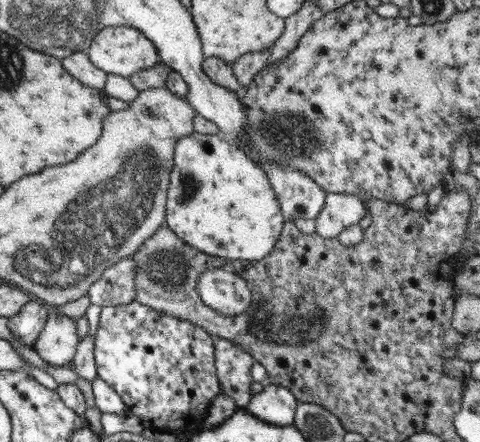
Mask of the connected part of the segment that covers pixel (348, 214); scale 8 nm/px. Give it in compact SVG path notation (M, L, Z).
M326 193L323 206L314 218L314 232L321 238L335 238L341 230L363 218L363 201L353 194Z

